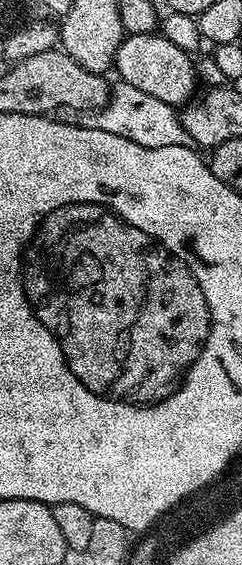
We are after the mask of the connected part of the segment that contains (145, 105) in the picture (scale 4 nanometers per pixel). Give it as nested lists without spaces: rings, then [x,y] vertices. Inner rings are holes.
[[[120,82],[111,89],[108,104],[96,112],[75,112],[73,108],[65,108],[62,119],[66,124],[78,123],[82,128],[106,130],[106,134],[118,134],[122,138],[130,138],[142,146],[157,148],[158,146],[186,146],[193,147],[193,141],[183,128],[183,122],[177,109],[171,104],[161,102],[158,98],[150,98],[137,90],[135,86]]]

